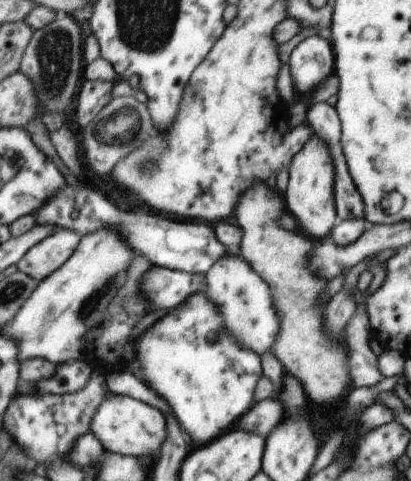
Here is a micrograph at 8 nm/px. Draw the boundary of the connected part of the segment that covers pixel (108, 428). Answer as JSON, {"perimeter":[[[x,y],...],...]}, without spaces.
{"perimeter":[[[110,394],[101,405],[93,416],[90,432],[101,441],[105,451],[133,456],[136,459],[151,454],[154,461],[168,437],[168,425],[164,415],[157,408],[126,395]]]}

